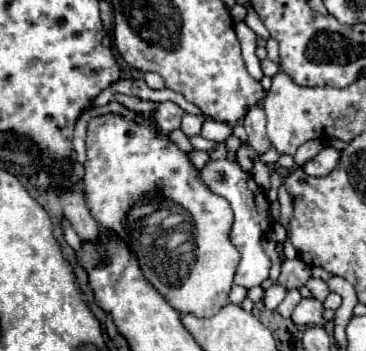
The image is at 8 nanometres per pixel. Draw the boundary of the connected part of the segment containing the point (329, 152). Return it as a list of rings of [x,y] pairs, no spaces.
[[[324,147],[314,159],[310,159],[302,169],[306,175],[314,175],[314,177],[326,177],[340,159],[340,151],[334,147]]]

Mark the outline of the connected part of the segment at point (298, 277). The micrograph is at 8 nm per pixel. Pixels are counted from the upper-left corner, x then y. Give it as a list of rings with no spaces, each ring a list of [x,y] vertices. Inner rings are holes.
[[[284,259],[282,261],[282,271],[278,277],[278,283],[284,285],[286,289],[300,289],[302,285],[306,285],[306,281],[310,279],[310,267],[306,263],[302,263],[300,259]]]

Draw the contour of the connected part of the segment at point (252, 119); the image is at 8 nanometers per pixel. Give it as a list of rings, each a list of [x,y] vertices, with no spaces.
[[[260,105],[248,111],[248,115],[244,117],[244,127],[248,131],[248,143],[254,147],[258,155],[266,153],[272,147],[270,139],[266,137],[266,115]]]

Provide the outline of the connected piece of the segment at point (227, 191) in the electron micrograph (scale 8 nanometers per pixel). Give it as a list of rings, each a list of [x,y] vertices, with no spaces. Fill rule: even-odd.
[[[218,159],[208,163],[202,169],[202,179],[204,183],[218,195],[222,195],[232,211],[234,211],[234,227],[232,227],[232,243],[238,247],[242,261],[238,265],[234,283],[236,285],[244,285],[244,287],[254,287],[254,285],[262,285],[264,279],[268,279],[268,271],[272,267],[270,257],[264,253],[260,239],[264,237],[264,233],[272,227],[272,215],[270,215],[270,201],[266,199],[264,191],[254,183],[254,179],[250,177],[250,173],[242,171],[242,167],[238,163],[232,163],[228,159]]]

